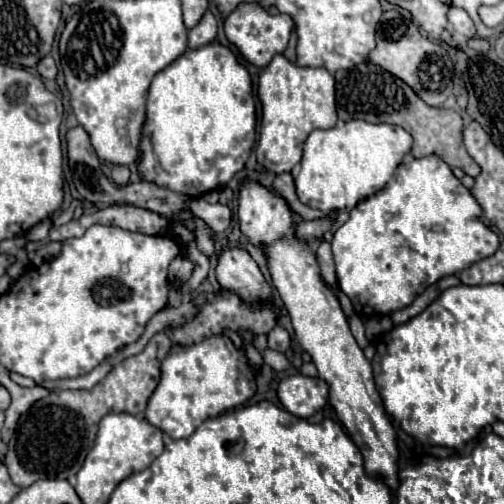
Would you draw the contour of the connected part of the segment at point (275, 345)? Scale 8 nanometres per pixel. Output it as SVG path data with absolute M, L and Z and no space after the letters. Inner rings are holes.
M276 326L268 334L268 348L278 350L278 352L286 352L290 348L290 334L282 326Z

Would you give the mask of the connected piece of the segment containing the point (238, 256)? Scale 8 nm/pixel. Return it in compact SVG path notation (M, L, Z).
M228 248L216 258L216 280L222 288L234 290L244 300L272 300L270 286L246 250Z

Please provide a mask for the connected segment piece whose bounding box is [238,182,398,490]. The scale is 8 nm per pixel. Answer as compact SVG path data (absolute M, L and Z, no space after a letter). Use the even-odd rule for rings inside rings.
M248 182L240 188L240 206L238 218L242 232L254 242L266 248L268 268L272 284L284 302L298 344L312 356L312 362L318 368L318 376L330 386L330 402L336 408L336 414L354 444L364 456L364 470L372 478L380 478L390 490L398 490L398 446L396 430L384 410L380 392L374 386L372 366L362 354L362 348L356 344L350 334L346 316L340 308L334 292L322 282L318 264L310 248L294 238L292 210L286 200L274 194L272 190Z

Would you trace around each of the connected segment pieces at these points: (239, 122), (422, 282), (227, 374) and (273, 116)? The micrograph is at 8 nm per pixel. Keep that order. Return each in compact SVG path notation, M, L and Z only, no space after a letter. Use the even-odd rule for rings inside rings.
M218 42L206 44L198 50L186 50L180 58L176 58L170 66L154 76L146 100L144 130L148 130L150 138L142 136L140 142L138 172L142 180L166 190L184 193L193 199L221 189L244 168L256 138L256 112L248 70L226 46L220 46Z
M432 154L406 160L386 188L354 206L348 222L334 232L338 286L362 316L402 310L426 286L498 250L496 232L480 218L480 204L442 158Z
M228 336L206 338L194 346L172 346L162 362L162 378L148 400L146 420L174 440L188 438L206 418L232 410L256 392L254 370L248 366L244 352L236 350Z
M276 54L260 72L258 98L262 102L262 128L256 158L260 166L274 174L296 170L310 130L332 128L336 124L334 78L326 68L300 68L282 54Z

